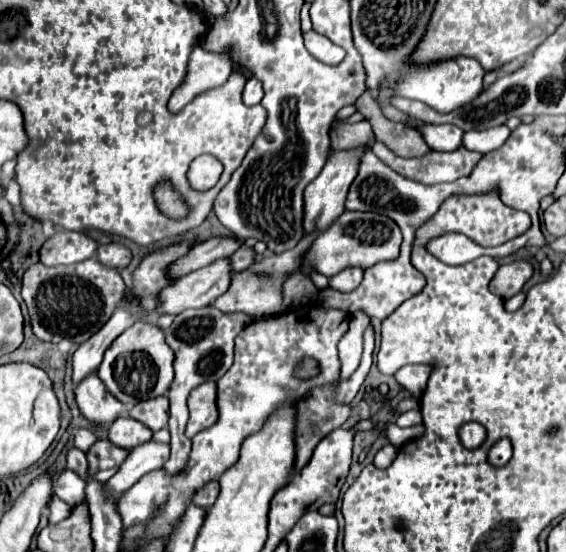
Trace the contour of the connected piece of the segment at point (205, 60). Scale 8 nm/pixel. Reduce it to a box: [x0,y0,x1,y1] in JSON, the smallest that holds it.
[168,44,232,112]

